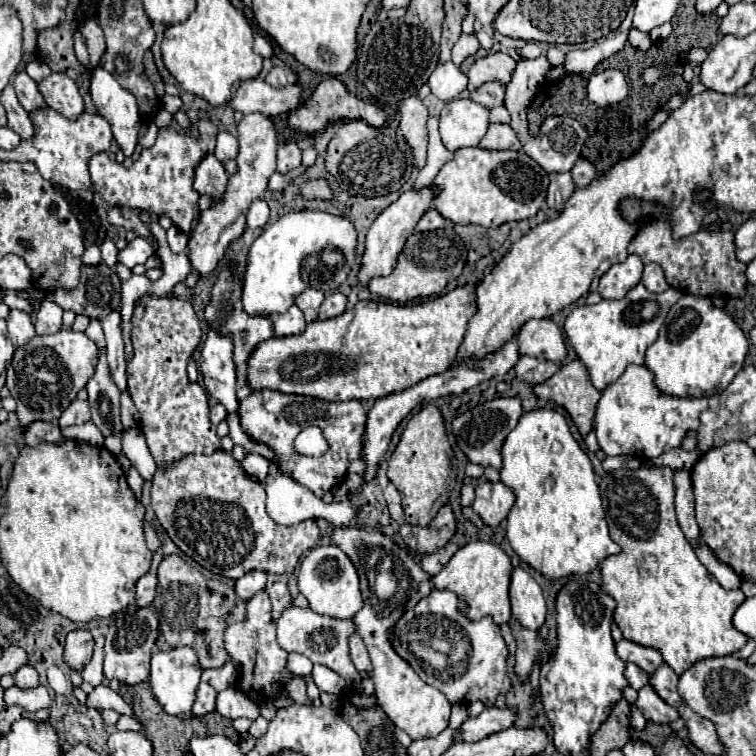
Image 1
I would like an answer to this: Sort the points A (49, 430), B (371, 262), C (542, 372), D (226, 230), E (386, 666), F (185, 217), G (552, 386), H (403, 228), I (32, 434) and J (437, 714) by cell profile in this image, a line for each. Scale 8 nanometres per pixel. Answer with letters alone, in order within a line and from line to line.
A I
B H
C
D
E J
F
G

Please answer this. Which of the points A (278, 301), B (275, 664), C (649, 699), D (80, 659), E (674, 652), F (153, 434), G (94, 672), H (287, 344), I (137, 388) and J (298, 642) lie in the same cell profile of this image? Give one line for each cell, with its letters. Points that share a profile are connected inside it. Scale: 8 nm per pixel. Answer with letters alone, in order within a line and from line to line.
A
B
C
D
E
F I
G
H
J

